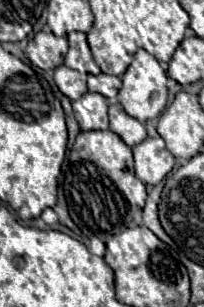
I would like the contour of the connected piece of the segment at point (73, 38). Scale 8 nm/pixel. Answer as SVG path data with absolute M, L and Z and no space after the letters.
M80 31L70 33L68 43L70 43L70 49L64 57L64 65L68 65L70 69L76 69L76 71L82 71L82 73L98 75L100 67L92 59L92 53L90 53L90 47L86 41L86 33L80 33Z

